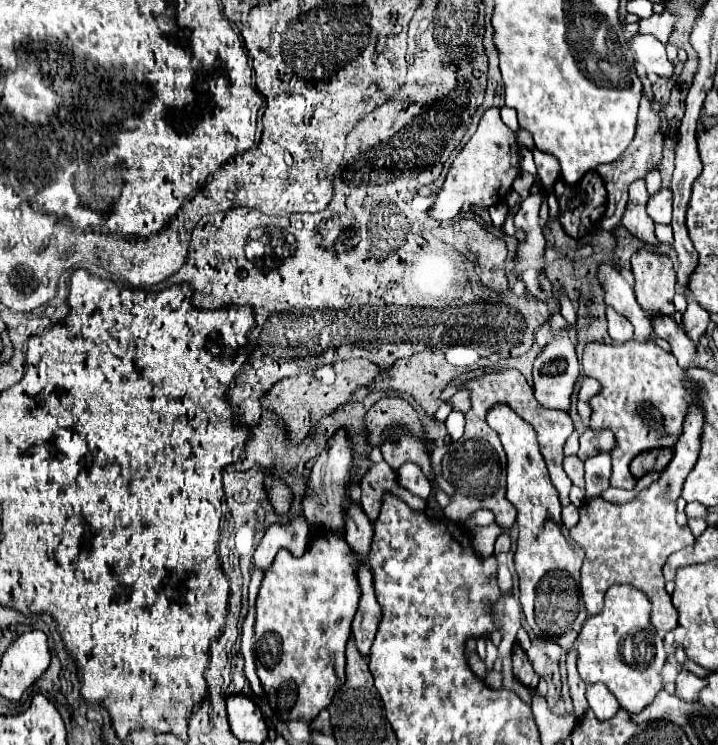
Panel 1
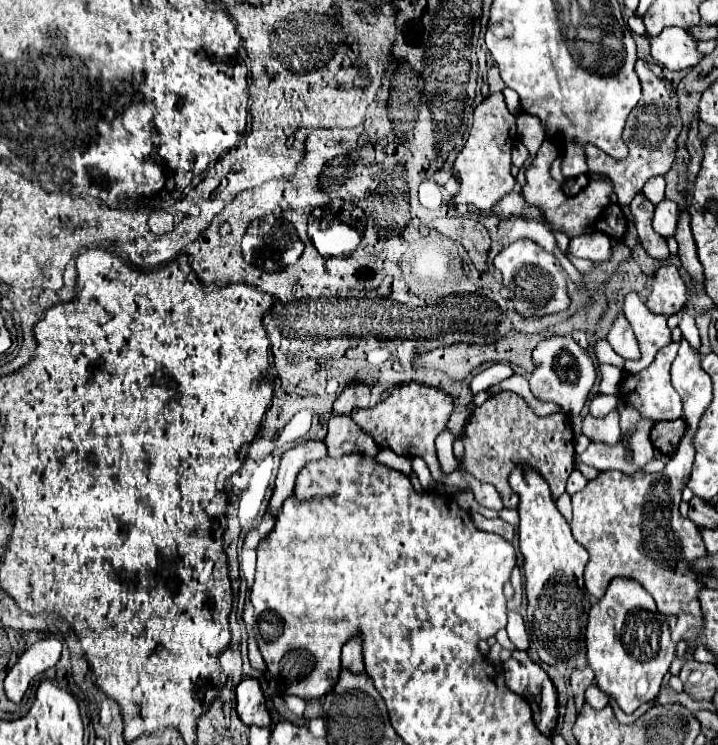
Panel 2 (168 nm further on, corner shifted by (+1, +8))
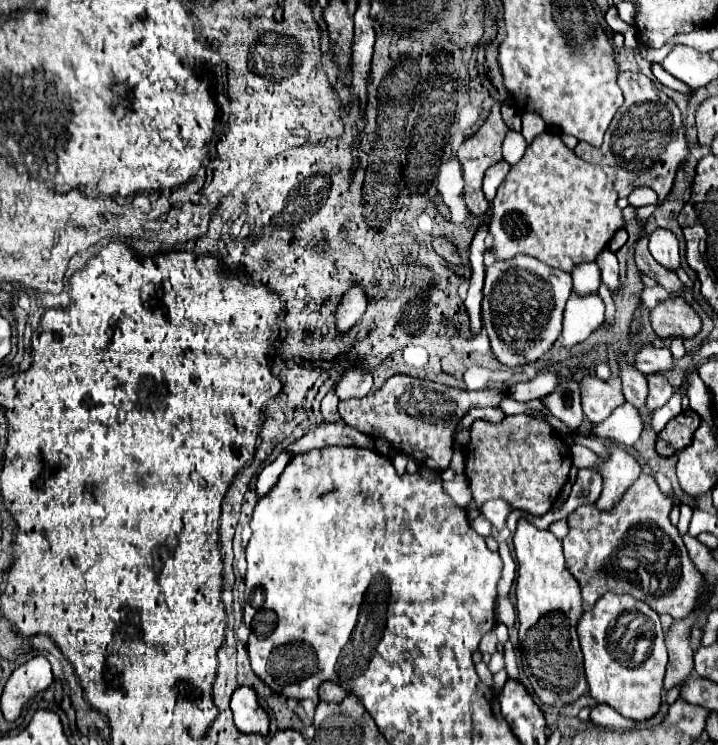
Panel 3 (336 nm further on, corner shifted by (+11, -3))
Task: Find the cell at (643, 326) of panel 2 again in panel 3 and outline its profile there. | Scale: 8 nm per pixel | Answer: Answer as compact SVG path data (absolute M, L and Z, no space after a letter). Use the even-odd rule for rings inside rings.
M646 344L636 352L636 368L642 374L654 374L654 372L666 374L668 370L674 368L674 358L668 348L654 348Z

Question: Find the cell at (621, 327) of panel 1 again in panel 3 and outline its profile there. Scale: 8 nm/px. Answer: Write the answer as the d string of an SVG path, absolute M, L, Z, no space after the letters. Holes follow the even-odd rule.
M622 364L620 378L622 378L622 390L624 390L626 402L630 402L634 408L640 410L646 404L646 396L648 396L646 376L642 372L638 372L636 368Z

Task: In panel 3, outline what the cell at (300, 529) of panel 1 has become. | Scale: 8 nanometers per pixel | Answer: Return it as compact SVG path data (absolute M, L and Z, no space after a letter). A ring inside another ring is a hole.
M336 420L336 422L322 422L318 428L306 432L298 442L290 444L288 450L292 450L294 454L300 452L310 452L314 448L326 448L326 446L364 446L364 448L374 448L372 440L358 432L356 428L350 428L348 424L344 424L344 420Z

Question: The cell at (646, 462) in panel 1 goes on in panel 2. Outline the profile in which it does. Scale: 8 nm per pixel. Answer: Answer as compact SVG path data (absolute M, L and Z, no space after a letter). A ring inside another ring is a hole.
M682 419L660 421L652 427L650 441L652 441L654 449L658 449L662 455L670 455L678 447L684 431L686 431L686 425L684 425Z

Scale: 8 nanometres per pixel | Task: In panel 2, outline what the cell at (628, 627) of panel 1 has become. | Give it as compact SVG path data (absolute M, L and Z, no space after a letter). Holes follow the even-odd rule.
M614 577L604 593L604 597L592 605L588 611L588 627L586 627L586 655L588 665L596 675L596 685L616 699L624 713L634 713L642 703L654 699L660 691L660 683L668 673L670 663L674 661L676 643L670 639L668 621L662 613L658 613L652 595L634 579Z

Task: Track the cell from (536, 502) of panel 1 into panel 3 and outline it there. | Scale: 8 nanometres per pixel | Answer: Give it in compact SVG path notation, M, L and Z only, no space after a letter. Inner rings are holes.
M526 518L518 520L514 532L514 550L518 560L516 578L516 612L518 612L518 648L522 654L524 674L534 694L550 706L572 704L588 692L582 650L576 636L576 624L584 614L580 586L566 570L562 542L548 530L538 530Z

